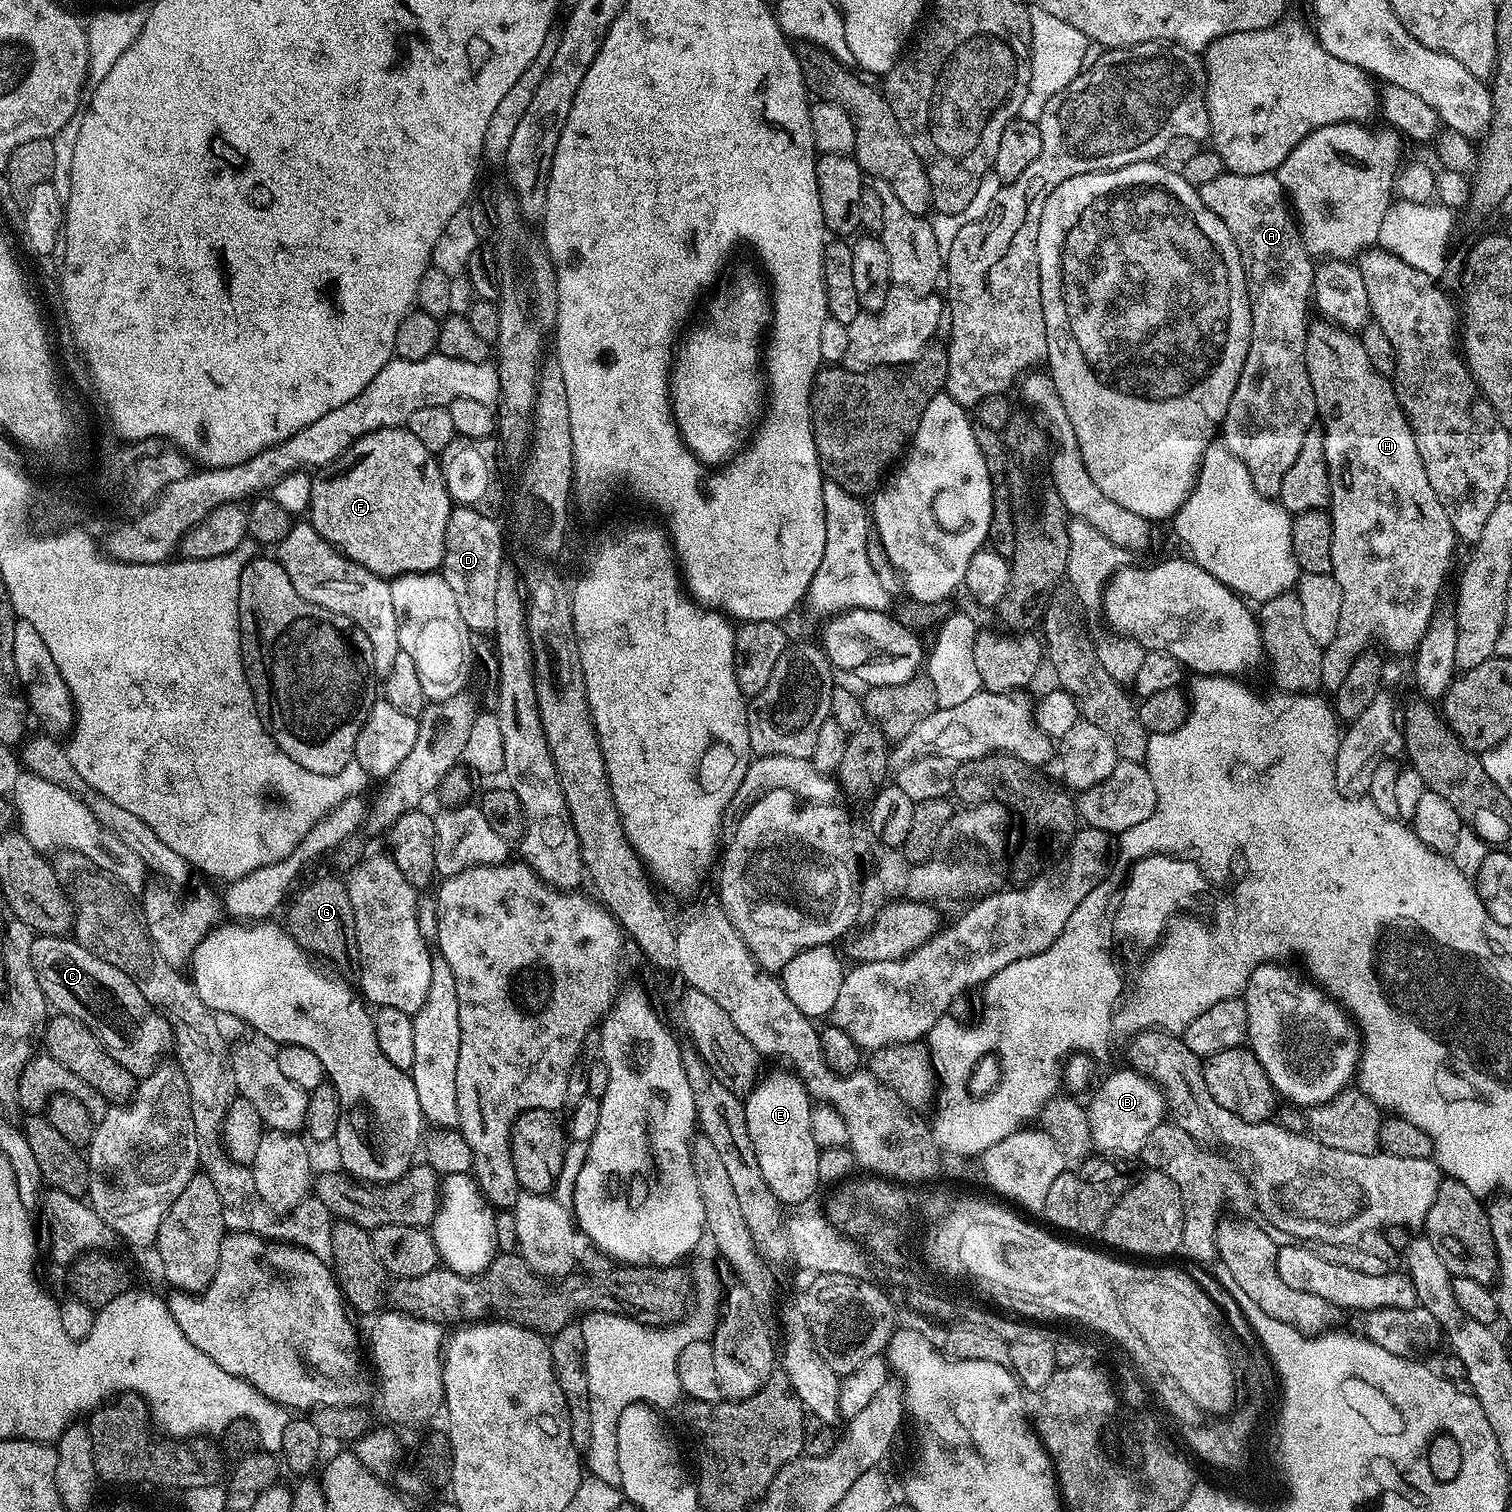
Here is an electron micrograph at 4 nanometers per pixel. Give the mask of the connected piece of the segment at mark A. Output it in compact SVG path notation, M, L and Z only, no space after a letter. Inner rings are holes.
M1225 170L1198 191L1202 202L1220 219L1226 230L1230 230L1238 246L1252 306L1252 337L1234 398L1230 398L1230 406L1226 410L1222 443L1232 451L1234 458L1242 462L1242 466L1246 466L1254 482L1254 490L1263 496L1276 498L1282 490L1282 478L1286 478L1286 470L1294 466L1302 450L1302 438L1318 420L1304 353L1304 339L1310 323L1308 304L1310 308L1314 260L1304 246L1297 218L1276 174L1234 174Z

